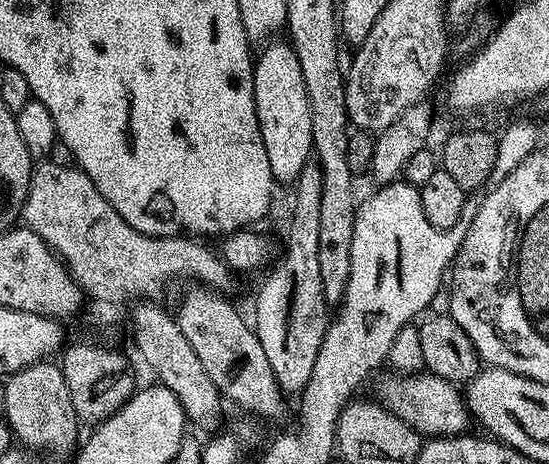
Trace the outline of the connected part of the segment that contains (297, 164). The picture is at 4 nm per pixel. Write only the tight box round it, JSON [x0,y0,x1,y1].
[254,43,313,182]

